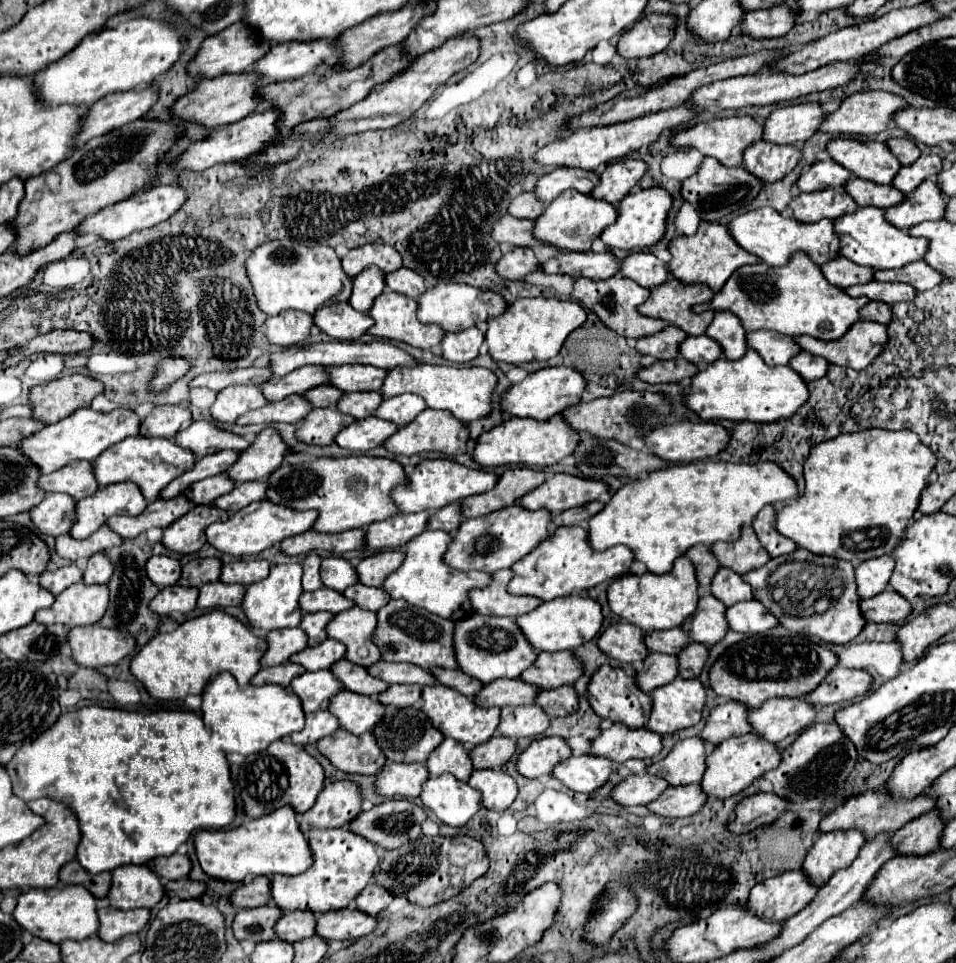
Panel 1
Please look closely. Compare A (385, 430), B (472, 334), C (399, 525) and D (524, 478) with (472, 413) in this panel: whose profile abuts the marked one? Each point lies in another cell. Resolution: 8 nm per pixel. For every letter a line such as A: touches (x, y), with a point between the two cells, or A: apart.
A: apart
B: touches (456, 364)
C: apart
D: apart

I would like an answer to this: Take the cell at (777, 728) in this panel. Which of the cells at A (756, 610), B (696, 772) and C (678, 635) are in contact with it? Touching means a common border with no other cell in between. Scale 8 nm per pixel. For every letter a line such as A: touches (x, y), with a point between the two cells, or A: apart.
A: apart
B: apart
C: apart

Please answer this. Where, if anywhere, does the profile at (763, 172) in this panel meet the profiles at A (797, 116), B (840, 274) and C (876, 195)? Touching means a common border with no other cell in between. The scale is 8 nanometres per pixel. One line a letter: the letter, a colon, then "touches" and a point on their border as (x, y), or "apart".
A: touches (781, 143)
B: apart
C: apart

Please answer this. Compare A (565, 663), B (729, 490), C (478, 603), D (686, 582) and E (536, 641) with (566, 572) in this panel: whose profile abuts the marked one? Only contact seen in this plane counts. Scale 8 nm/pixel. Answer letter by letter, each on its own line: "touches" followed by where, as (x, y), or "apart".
A: apart
B: touches (607, 548)
C: touches (516, 594)
D: touches (621, 575)
E: touches (563, 596)

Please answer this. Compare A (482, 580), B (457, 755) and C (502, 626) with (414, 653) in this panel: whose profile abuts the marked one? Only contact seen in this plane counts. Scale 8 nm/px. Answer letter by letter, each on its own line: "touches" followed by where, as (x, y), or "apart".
A: touches (424, 609)
B: apart
C: touches (453, 646)

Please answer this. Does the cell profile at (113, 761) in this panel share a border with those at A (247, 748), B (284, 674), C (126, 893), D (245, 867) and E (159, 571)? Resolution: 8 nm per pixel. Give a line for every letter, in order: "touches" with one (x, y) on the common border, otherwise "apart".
A: touches (210, 735)
B: apart
C: touches (128, 864)
D: touches (210, 829)
E: apart

